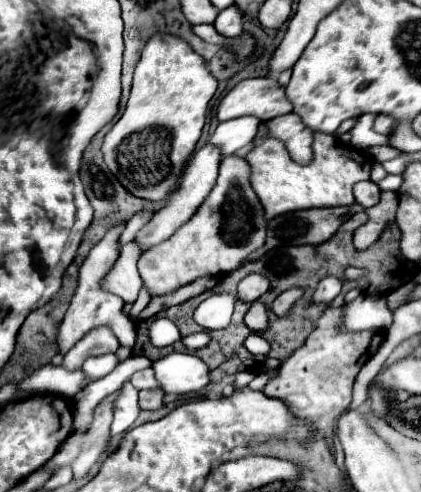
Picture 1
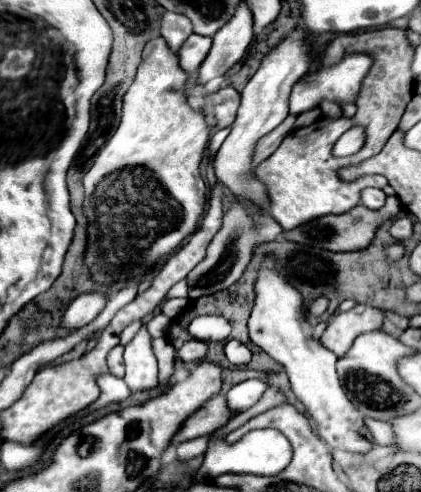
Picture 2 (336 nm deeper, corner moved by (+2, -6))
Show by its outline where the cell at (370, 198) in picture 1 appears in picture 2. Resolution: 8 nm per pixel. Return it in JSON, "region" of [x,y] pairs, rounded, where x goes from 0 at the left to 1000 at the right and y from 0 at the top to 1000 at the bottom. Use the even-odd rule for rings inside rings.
{"region":[[[867,382],[857,390],[857,415],[872,419],[872,423],[886,423],[886,427],[905,423],[914,415],[914,402],[919,402],[914,390],[900,386],[900,382]]]}

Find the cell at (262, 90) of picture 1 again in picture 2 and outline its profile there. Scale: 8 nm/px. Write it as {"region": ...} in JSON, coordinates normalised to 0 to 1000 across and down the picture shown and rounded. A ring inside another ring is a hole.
{"region":[[[549,175],[525,179],[501,191],[501,211],[506,211],[506,236],[515,240],[520,260],[539,260],[558,244],[563,215],[568,215],[568,187]]]}

